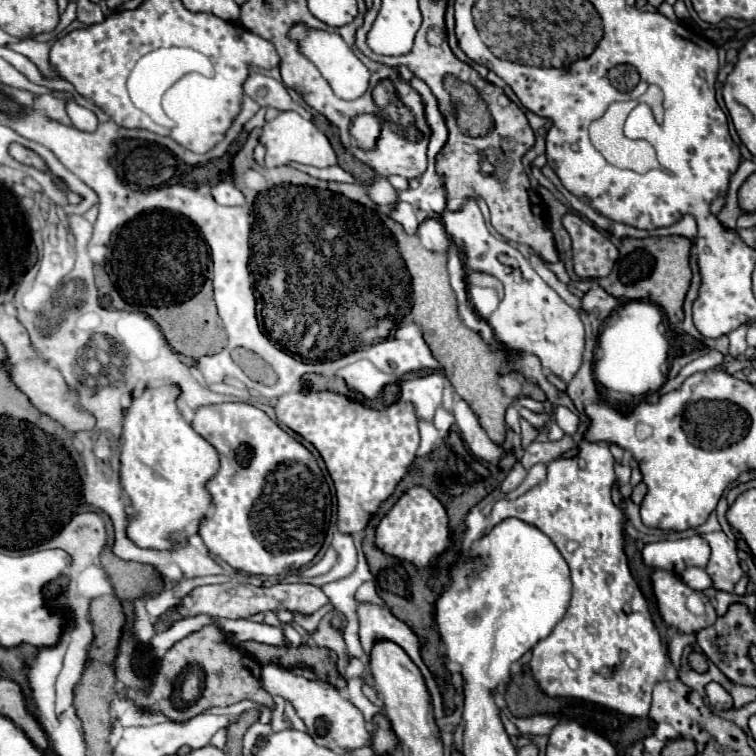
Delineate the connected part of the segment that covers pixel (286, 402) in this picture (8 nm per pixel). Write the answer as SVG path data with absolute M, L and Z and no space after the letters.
M289 392L277 400L275 416L279 422L283 422L293 432L297 432L307 442L311 442L323 456L327 470L335 482L337 502L339 502L337 528L343 534L355 534L367 526L373 512L377 512L381 502L389 498L389 492L393 492L395 486L401 482L401 478L407 474L419 446L419 428L417 428L415 408L411 402L403 402L403 400L383 410L373 410L335 392L307 392L307 394Z

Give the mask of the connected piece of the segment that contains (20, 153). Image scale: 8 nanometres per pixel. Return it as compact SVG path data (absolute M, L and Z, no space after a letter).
M11 144L11 146L9 146L9 154L11 154L17 162L21 162L21 164L25 164L25 166L33 166L33 168L37 168L37 170L41 170L41 172L47 172L45 160L43 160L37 152L33 152L31 148L25 148L25 146L21 146L21 144Z

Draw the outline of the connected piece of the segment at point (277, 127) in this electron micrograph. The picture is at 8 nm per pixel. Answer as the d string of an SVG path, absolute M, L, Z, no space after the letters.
M281 112L275 120L267 122L263 126L261 142L267 148L267 154L265 154L267 168L283 166L289 162L301 162L301 164L309 164L309 166L317 166L317 168L327 168L327 166L337 164L337 156L327 140L327 136L321 130L317 130L311 120L301 118L297 112Z

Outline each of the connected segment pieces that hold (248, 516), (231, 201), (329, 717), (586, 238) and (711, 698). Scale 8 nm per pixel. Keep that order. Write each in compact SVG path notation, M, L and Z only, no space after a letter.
M245 402L201 406L195 412L191 426L215 446L221 460L217 474L205 484L211 494L213 514L205 516L199 526L199 534L209 552L225 560L231 568L247 574L279 576L309 564L321 550L331 520L331 496L315 456L281 430L263 410Z
M221 182L221 184L213 186L211 194L223 206L241 206L241 204L245 204L243 192L233 182Z
M267 664L263 666L261 688L267 690L271 696L283 696L285 700L289 700L295 706L299 718L305 722L307 732L319 746L325 746L331 750L355 750L369 744L371 740L371 734L365 728L361 710L355 704L351 704L333 686L325 686L317 680L309 680L305 676L293 674L291 670L283 670L283 668Z
M567 213L562 224L572 240L573 268L583 279L607 276L617 260L617 248L597 227L575 213Z
M715 682L707 684L707 698L705 698L705 702L709 702L709 706L713 706L713 708L717 708L721 712L733 708L731 696L719 684L715 684Z

